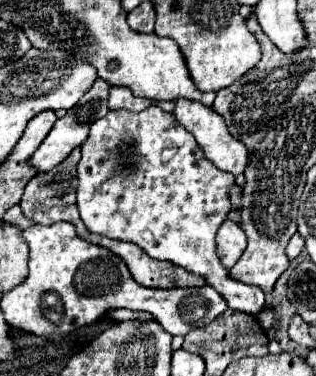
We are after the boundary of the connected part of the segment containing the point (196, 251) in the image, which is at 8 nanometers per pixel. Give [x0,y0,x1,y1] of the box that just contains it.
[77,104,265,316]

